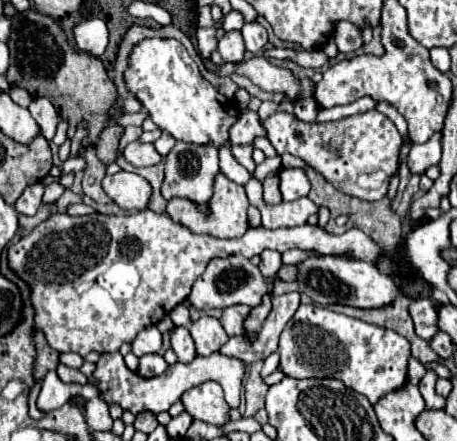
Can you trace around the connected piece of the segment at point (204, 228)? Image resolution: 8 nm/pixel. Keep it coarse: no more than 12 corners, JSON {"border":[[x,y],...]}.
{"border":[[215,175],[205,211],[183,197],[165,211],[191,233],[239,239],[249,229],[245,187]]}

